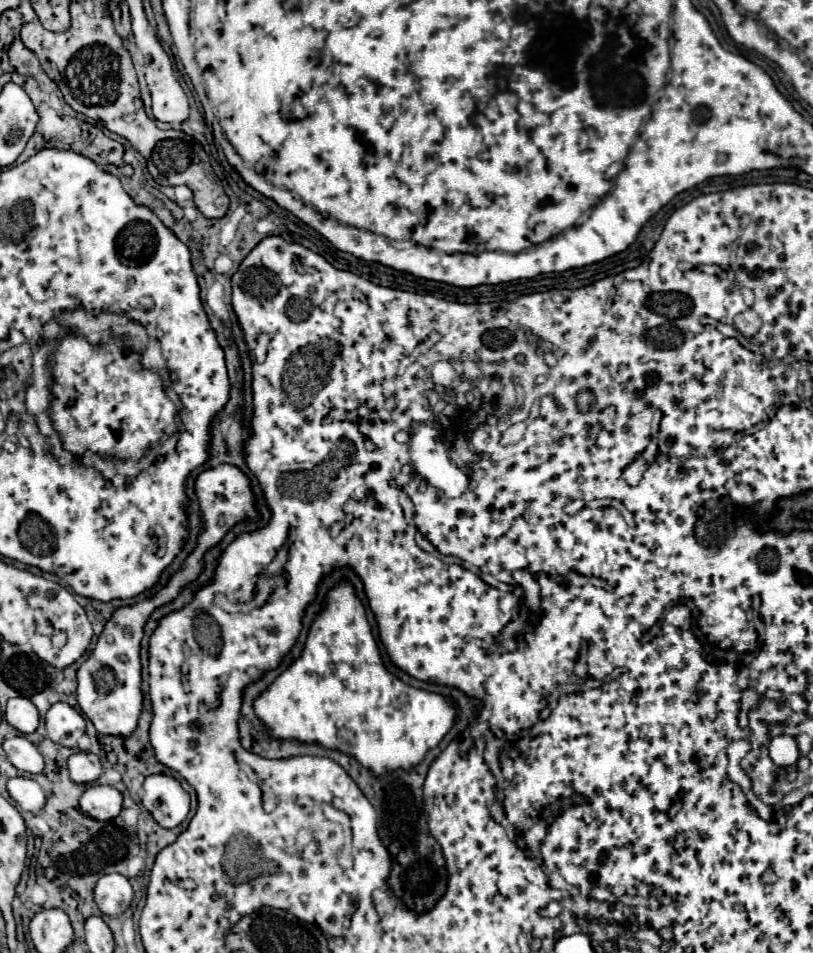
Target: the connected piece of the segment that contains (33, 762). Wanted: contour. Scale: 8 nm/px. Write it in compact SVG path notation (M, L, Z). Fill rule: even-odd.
M11 736L3 742L3 750L7 754L7 758L11 760L11 764L19 770L19 772L27 772L27 774L41 774L45 768L45 760L39 752L39 748L29 742L25 736Z

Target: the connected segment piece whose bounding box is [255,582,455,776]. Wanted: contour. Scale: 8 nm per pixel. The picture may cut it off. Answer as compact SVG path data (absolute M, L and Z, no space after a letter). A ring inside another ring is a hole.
M347 582L335 586L327 594L327 608L311 624L301 656L255 700L257 716L271 734L281 740L295 738L301 742L319 742L321 746L337 748L357 758L365 768L379 776L387 770L409 770L411 766L417 766L455 722L451 700L427 690L411 688L385 670L371 626L365 618L365 608L355 596L353 586Z

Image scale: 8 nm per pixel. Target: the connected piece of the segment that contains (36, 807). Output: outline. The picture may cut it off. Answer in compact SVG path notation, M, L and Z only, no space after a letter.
M11 778L7 782L7 790L11 794L11 798L19 804L19 808L31 812L31 814L39 814L41 808L45 806L45 794L43 788L33 780L33 778Z

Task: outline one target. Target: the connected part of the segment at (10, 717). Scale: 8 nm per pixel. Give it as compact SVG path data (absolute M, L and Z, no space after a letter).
M11 698L5 708L5 720L21 734L31 734L39 726L39 712L29 698Z

